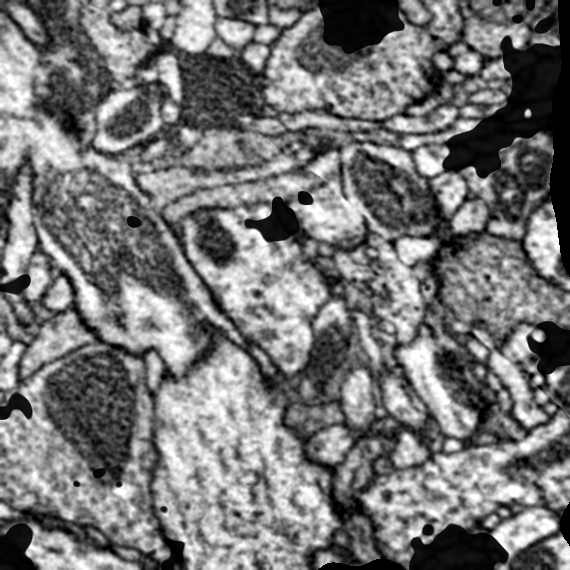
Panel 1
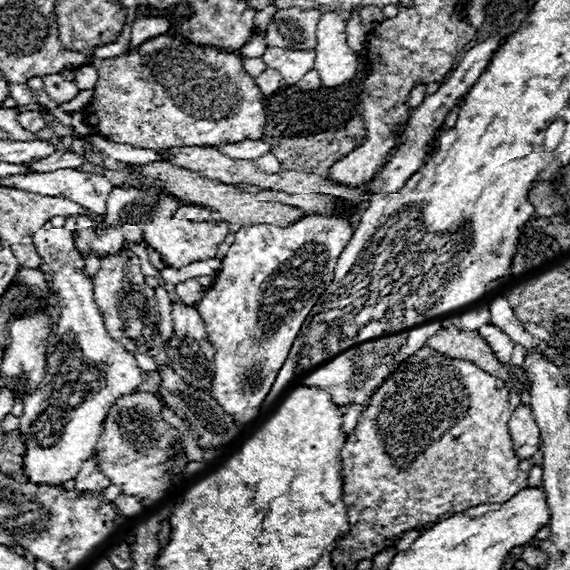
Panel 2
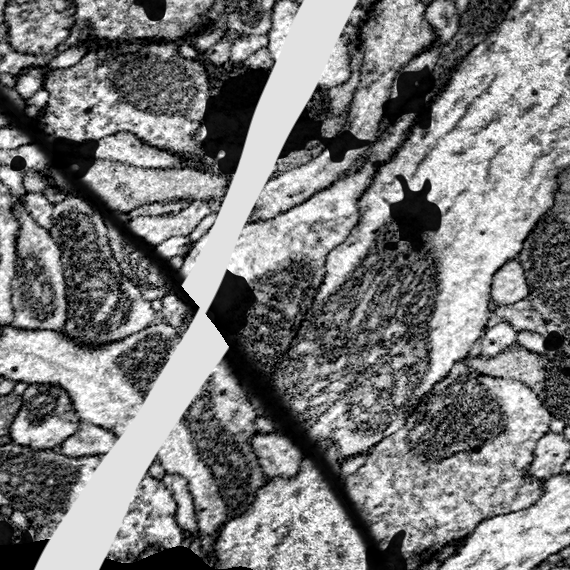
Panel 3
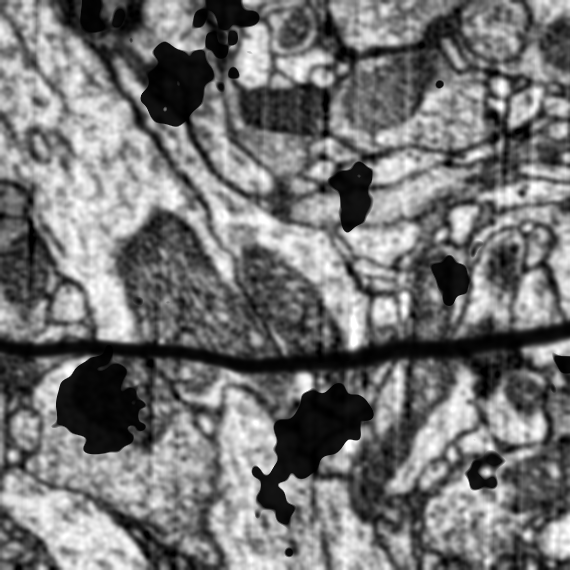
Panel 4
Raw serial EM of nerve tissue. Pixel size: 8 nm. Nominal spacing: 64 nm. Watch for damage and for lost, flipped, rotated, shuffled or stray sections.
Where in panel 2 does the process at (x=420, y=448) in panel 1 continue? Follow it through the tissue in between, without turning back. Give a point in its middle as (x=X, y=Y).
(x=129, y=506)

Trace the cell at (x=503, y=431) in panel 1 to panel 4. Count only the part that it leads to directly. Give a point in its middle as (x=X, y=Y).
(x=564, y=422)

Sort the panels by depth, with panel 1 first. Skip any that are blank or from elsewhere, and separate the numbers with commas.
1, 2, 4, 3

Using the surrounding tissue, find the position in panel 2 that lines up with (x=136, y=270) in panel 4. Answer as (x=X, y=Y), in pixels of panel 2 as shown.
(x=428, y=269)

